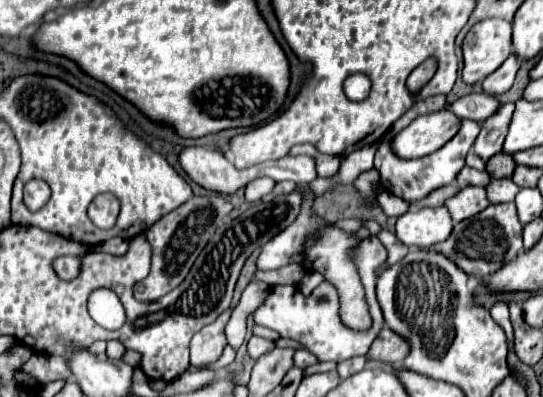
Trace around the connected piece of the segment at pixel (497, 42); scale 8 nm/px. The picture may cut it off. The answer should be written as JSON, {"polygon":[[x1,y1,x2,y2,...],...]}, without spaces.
{"polygon":[[493,18,475,24,463,40,463,82,473,86,493,74,511,54,511,24]]}

